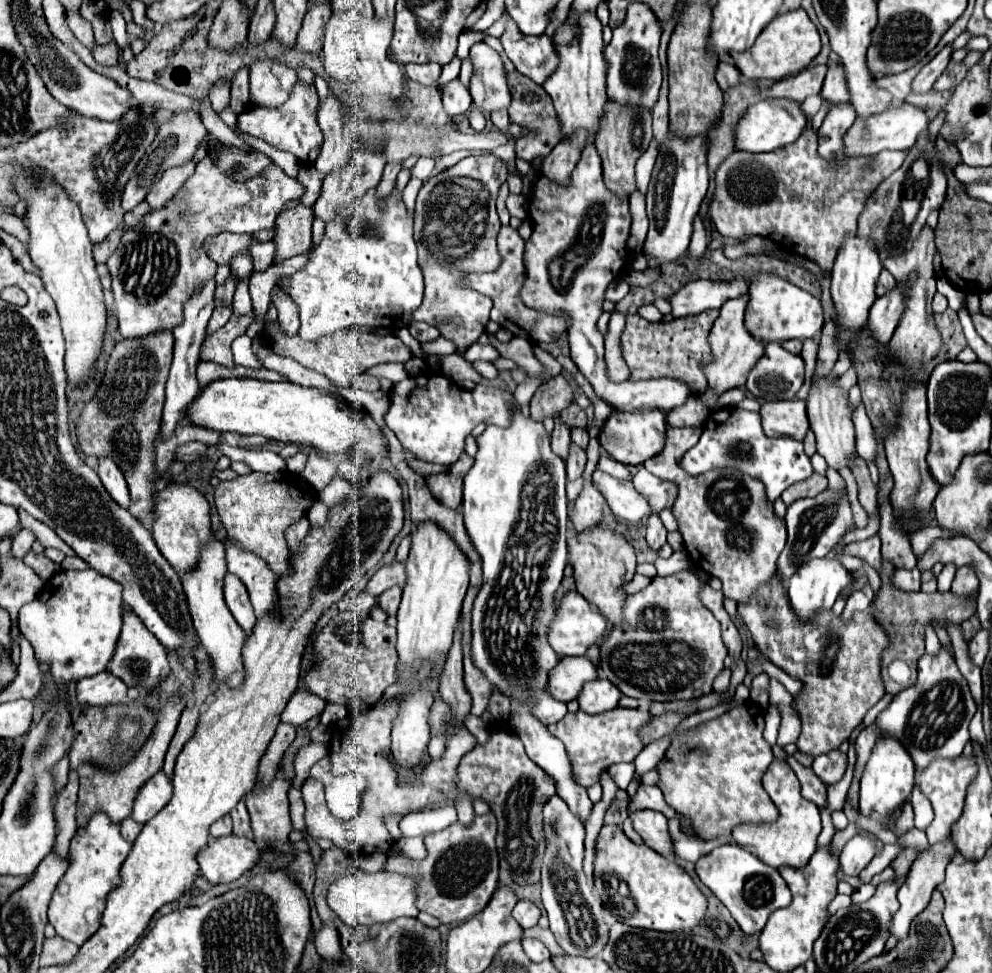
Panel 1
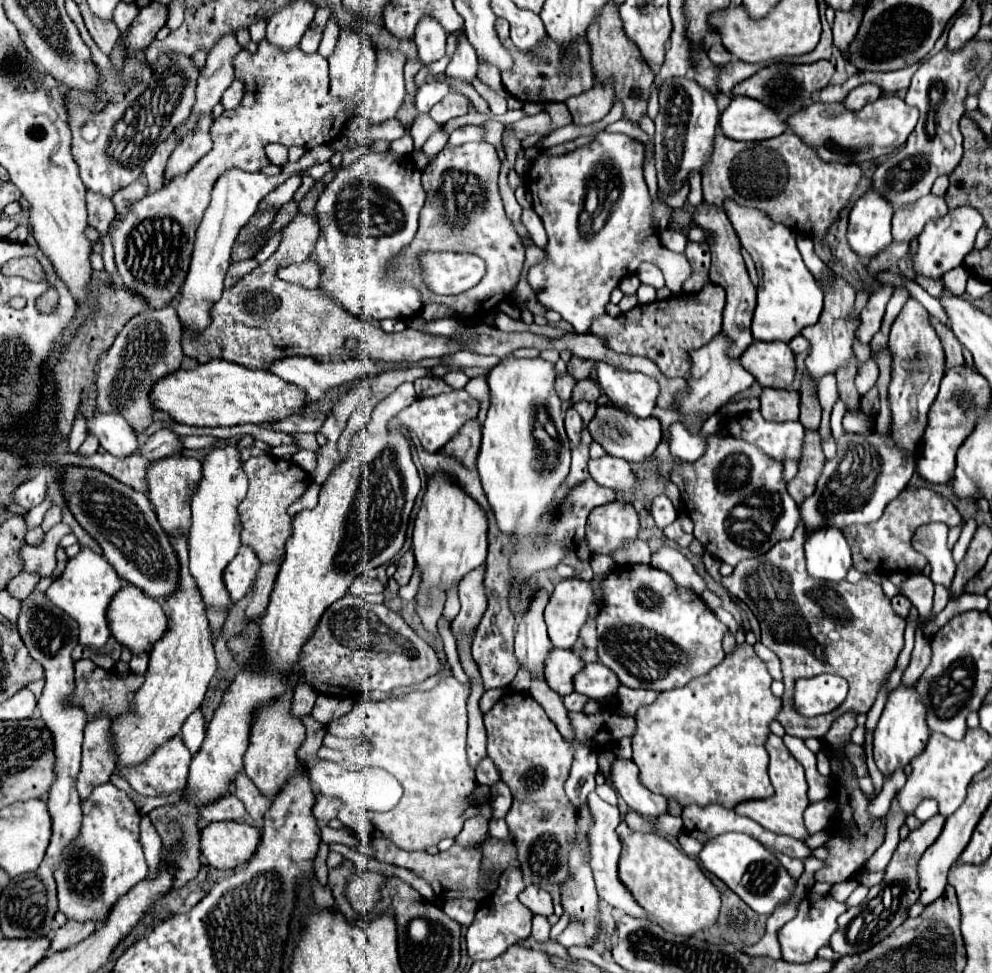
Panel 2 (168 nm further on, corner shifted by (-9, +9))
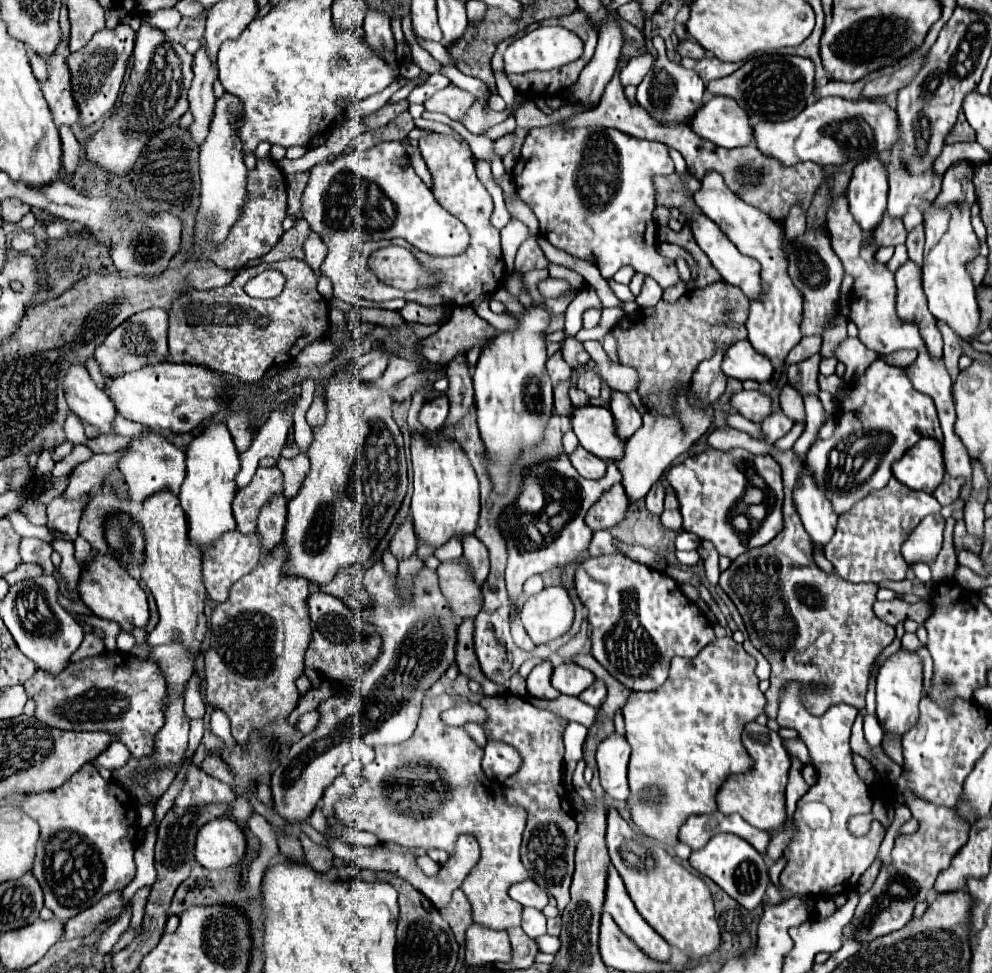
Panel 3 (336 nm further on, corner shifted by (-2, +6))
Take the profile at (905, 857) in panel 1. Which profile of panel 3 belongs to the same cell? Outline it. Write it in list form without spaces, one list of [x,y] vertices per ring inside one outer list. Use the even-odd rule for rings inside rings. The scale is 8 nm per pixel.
[[[904,793],[906,807],[912,811],[914,819],[918,819],[918,831],[912,835],[898,835],[890,865],[884,865],[872,885],[856,907],[852,921],[844,927],[844,937],[864,943],[870,943],[882,935],[902,929],[914,913],[914,905],[918,901],[926,901],[928,893],[934,889],[934,881],[942,869],[950,865],[952,855],[958,847],[968,841],[968,825],[956,817],[954,809],[946,809],[940,805],[930,805],[912,793]]]

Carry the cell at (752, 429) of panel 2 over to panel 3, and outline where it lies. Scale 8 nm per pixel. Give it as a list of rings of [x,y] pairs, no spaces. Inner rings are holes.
[[[776,411],[774,415],[770,415],[766,421],[762,421],[762,433],[764,433],[764,443],[766,445],[774,445],[774,441],[782,439],[790,429],[792,429],[792,421],[786,419],[786,415],[782,411]]]

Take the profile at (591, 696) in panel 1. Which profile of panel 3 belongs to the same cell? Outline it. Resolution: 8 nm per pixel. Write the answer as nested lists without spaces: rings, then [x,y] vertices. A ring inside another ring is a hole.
[[[562,663],[554,667],[552,673],[552,685],[564,695],[578,695],[586,691],[594,681],[594,673],[576,663]]]

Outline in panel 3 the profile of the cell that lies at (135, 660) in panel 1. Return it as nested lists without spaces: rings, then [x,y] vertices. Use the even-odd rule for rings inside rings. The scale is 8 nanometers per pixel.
[[[98,555],[94,559],[94,565],[90,565],[90,573],[86,573],[86,577],[80,577],[78,591],[80,591],[80,597],[82,597],[84,605],[96,617],[118,623],[120,625],[120,631],[132,633],[134,627],[144,629],[146,623],[148,623],[148,619],[150,619],[146,593],[128,575],[128,571],[124,567],[120,567],[118,561],[114,561],[114,557],[110,557],[110,555]]]

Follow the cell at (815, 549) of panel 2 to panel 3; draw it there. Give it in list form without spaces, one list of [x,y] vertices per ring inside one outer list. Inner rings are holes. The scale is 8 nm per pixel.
[[[806,467],[802,471],[800,481],[800,487],[794,491],[794,505],[798,509],[806,533],[810,535],[812,545],[824,549],[824,545],[828,545],[834,535],[838,515],[834,513],[834,509],[830,509],[830,501],[822,497],[822,489],[814,483],[812,473]]]

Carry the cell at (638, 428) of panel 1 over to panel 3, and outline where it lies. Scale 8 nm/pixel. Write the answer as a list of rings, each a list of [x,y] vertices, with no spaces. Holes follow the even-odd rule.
[[[582,407],[574,409],[574,433],[580,445],[592,455],[608,461],[618,461],[624,457],[626,441],[618,437],[618,423],[606,407]]]

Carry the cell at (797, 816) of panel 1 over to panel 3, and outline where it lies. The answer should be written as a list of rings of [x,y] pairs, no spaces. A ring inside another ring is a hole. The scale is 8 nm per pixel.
[[[756,721],[746,725],[742,735],[744,735],[742,743],[748,749],[750,757],[756,761],[756,765],[750,773],[730,777],[730,781],[722,785],[722,789],[718,791],[718,809],[724,815],[738,813],[744,821],[748,821],[756,829],[774,831],[782,827],[786,821],[784,791],[786,791],[786,781],[788,781],[788,771],[790,771],[790,755],[782,745],[780,735],[770,731],[764,725],[758,725]]]

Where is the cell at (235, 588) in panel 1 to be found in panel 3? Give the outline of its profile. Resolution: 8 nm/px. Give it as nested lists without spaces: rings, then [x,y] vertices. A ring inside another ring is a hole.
[[[230,531],[224,533],[216,543],[214,549],[210,549],[202,561],[202,579],[206,585],[208,595],[216,601],[216,603],[224,603],[228,599],[228,591],[230,587],[244,577],[246,573],[250,573],[260,559],[260,545],[258,545],[258,535],[256,537],[242,537],[242,533],[238,531]]]

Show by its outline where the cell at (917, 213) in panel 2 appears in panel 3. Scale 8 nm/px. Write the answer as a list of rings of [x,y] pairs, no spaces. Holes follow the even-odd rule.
[[[900,141],[894,143],[892,161],[888,165],[888,215],[892,219],[904,219],[908,207],[916,207],[922,211],[924,203],[930,203],[940,193],[942,179],[934,175],[934,171],[924,173],[922,177],[910,177],[906,169],[902,169],[902,161],[898,161]]]

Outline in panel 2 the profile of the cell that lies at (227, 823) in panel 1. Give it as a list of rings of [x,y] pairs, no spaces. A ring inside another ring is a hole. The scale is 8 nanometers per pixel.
[[[227,794],[225,798],[217,798],[213,806],[203,806],[201,818],[207,822],[221,822],[221,820],[241,820],[245,814],[243,802],[235,794]]]

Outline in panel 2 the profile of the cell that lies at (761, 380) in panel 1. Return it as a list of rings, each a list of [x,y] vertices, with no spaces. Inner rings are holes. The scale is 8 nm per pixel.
[[[753,342],[739,358],[763,388],[789,388],[793,382],[795,356],[785,342]]]

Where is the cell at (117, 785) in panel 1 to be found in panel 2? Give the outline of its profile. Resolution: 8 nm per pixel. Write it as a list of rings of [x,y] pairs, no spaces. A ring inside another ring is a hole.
[[[173,534],[167,536],[171,540],[171,546],[177,554],[177,562],[181,566],[179,586],[169,598],[165,598],[171,610],[169,626],[163,638],[157,640],[151,650],[145,682],[133,696],[133,712],[117,718],[111,724],[113,738],[117,742],[117,754],[119,754],[117,772],[121,770],[121,766],[133,766],[137,762],[143,762],[155,752],[157,746],[161,746],[163,742],[171,740],[181,732],[181,726],[187,720],[187,716],[201,706],[207,686],[217,670],[209,620],[205,616],[205,604],[187,568],[189,566],[187,538],[173,536]]]

